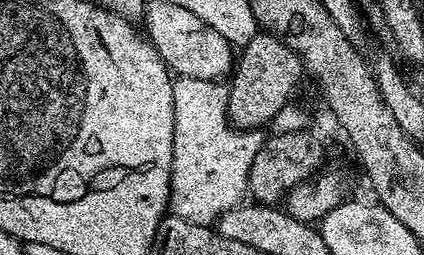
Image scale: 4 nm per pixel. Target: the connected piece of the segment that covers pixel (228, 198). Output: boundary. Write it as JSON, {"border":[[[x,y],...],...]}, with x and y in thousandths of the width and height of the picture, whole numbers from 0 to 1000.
{"border":[[[417,302],[406,329],[410,376],[410,549],[406,553],[406,753],[401,824],[413,851],[474,878],[507,875],[535,824],[578,788],[590,643],[625,565],[620,506],[559,510],[538,482],[538,337],[517,318]]]}

